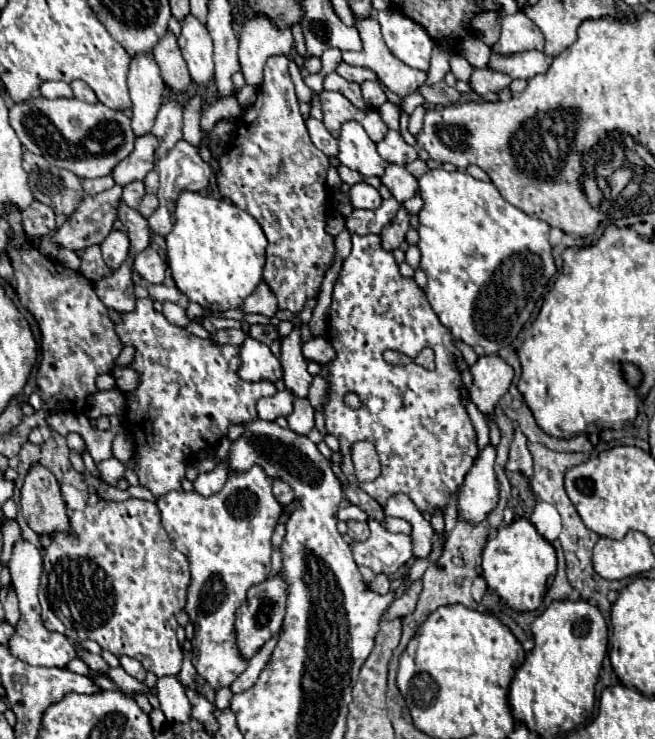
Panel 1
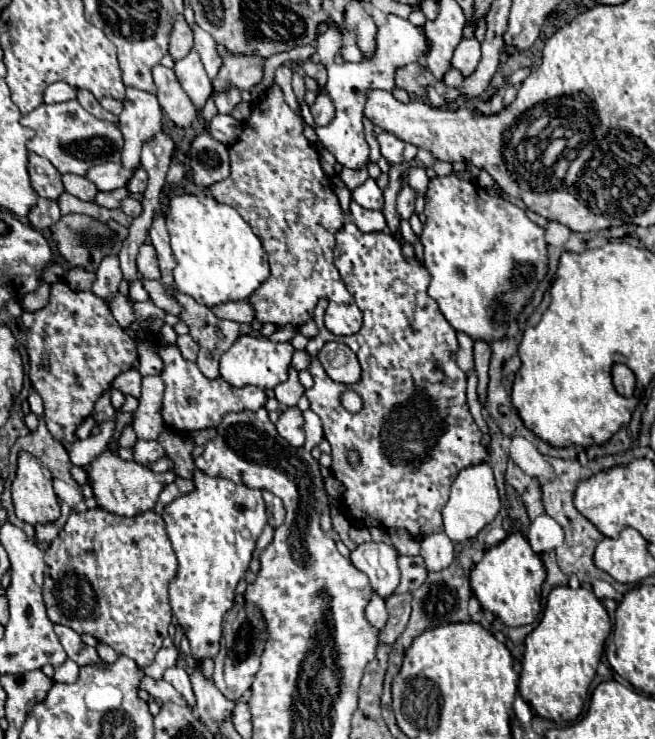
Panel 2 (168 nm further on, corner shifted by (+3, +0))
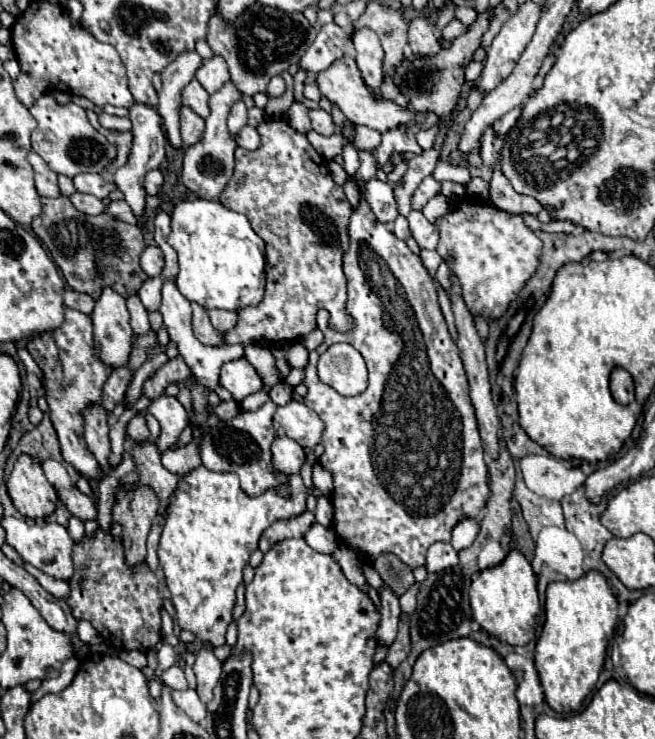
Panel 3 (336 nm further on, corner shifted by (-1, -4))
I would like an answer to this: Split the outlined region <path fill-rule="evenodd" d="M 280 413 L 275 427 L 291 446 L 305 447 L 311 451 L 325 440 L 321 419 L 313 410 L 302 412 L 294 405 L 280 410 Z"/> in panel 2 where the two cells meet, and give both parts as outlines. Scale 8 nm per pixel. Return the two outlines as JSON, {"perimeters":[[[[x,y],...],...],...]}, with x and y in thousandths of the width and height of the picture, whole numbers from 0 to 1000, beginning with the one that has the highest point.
{"perimeters":[[[[449,548],[427,555],[427,559],[426,567],[420,574],[423,586],[435,593],[444,604],[464,605],[467,590],[466,583],[463,583],[466,572],[463,558],[455,549]]],[[[475,553],[463,556],[463,566],[466,567],[463,583],[466,583],[467,590],[464,605],[475,610],[475,608],[485,605],[485,601],[490,597],[496,595],[492,571],[490,567],[487,567],[487,563]]]]}

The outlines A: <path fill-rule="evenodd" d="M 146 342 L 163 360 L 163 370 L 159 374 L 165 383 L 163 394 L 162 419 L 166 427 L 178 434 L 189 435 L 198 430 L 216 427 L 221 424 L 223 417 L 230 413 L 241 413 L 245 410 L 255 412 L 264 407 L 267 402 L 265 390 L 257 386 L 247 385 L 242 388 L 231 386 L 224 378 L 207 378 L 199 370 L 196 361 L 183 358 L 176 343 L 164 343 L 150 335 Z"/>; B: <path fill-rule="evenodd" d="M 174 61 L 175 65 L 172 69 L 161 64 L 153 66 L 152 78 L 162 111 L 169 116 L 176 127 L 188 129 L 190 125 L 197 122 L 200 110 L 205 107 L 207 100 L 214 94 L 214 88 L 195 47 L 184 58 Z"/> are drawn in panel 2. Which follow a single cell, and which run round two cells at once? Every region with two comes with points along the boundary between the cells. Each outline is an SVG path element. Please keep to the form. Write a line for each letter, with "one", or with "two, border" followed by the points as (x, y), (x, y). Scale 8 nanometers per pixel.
A: one
B: two, border (173, 69), (180, 86), (199, 111)

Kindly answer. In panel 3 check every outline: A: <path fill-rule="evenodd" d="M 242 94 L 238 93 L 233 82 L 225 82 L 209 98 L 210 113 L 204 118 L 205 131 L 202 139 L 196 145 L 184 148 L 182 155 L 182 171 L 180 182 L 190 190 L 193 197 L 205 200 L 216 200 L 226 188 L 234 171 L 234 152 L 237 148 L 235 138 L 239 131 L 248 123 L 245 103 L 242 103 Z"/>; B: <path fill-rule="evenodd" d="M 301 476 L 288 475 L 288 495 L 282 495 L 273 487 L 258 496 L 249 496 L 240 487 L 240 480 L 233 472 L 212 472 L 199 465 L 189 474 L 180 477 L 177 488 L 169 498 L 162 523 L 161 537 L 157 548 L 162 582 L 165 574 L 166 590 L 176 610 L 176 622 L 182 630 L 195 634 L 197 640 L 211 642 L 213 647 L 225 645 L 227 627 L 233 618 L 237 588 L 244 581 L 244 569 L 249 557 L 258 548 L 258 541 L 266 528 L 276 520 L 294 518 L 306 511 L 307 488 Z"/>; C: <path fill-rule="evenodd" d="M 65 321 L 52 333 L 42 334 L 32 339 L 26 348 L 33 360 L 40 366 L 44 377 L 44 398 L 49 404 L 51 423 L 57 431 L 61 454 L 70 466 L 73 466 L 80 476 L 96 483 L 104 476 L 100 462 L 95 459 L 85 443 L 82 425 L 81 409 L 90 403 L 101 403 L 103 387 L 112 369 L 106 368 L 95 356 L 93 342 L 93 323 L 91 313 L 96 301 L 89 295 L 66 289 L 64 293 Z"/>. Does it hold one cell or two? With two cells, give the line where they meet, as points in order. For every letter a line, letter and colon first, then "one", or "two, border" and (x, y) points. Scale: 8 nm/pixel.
A: two, border (240, 102), (235, 102), (230, 107), (226, 120), (227, 131), (234, 139)
B: one
C: two, border (64, 307), (71, 307), (89, 315)

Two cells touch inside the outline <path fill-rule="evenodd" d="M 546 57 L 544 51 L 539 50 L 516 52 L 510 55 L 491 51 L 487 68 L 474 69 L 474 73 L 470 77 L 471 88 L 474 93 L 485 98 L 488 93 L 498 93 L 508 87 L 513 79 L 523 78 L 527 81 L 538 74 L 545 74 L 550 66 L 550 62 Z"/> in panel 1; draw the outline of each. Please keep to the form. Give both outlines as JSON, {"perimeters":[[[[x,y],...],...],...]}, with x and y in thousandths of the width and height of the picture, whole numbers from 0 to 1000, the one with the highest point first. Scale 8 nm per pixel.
{"perimeters":[[[[809,68],[773,74],[750,69],[744,92],[776,100],[783,107],[809,108],[821,100],[832,100],[840,89],[831,69]]],[[[747,92],[724,93],[718,104],[718,115],[724,126],[742,131],[745,126],[760,126],[783,110],[776,100],[753,96]]]]}

